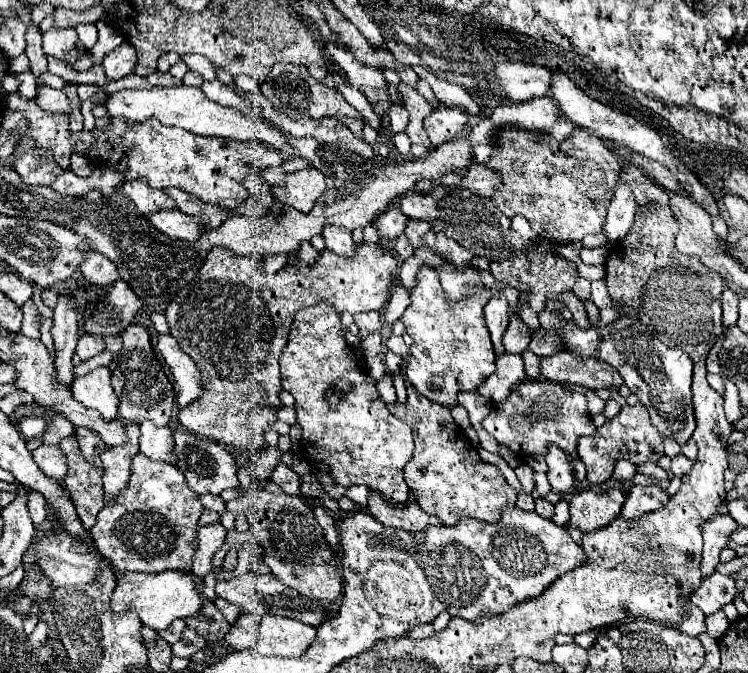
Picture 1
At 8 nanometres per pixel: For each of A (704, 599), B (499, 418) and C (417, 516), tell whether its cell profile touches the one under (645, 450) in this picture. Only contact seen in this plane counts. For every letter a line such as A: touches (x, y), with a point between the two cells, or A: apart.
A: apart
B: touches (579, 437)
C: apart

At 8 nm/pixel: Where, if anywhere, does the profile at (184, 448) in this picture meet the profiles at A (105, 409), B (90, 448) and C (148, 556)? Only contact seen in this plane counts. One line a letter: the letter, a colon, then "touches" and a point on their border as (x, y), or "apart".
A: apart
B: apart
C: touches (185, 480)

